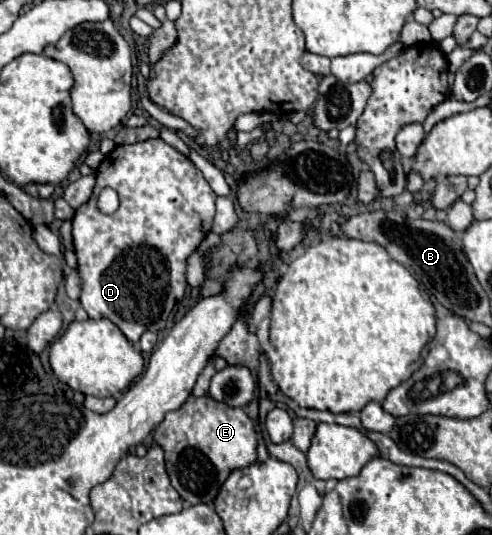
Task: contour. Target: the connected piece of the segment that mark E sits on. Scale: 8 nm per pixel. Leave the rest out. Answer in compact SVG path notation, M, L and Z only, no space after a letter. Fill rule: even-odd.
M192 395L180 409L166 413L154 431L154 441L164 449L172 487L192 505L210 503L230 471L256 461L256 429L252 419L244 409L232 409L208 395Z

